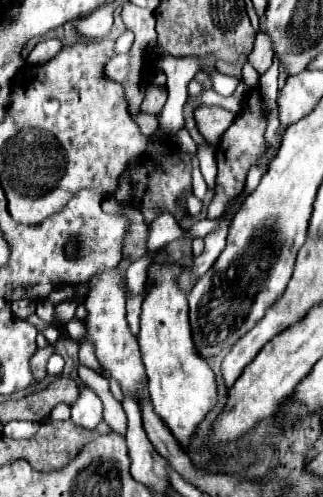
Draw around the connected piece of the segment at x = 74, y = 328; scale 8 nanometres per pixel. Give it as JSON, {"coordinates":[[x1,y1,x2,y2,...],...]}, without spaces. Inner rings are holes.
{"coordinates":[[73,317,73,319,65,325,65,331,69,333,69,337,71,337,73,341,77,341,77,339,81,339,81,335,85,335,85,325,81,323,81,319]]}

